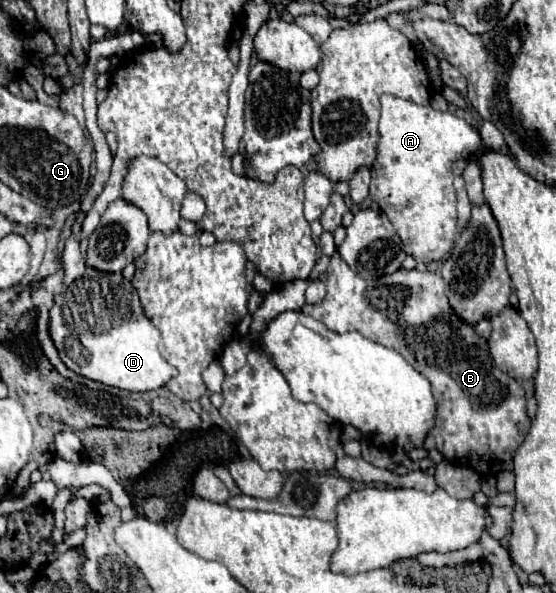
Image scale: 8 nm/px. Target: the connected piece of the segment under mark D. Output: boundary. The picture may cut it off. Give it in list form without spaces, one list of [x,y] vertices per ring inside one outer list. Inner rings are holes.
[[[130,29],[122,35],[116,35],[112,39],[102,39],[90,45],[90,59],[88,67],[84,69],[82,85],[84,85],[84,113],[86,113],[86,129],[90,131],[90,137],[94,141],[96,149],[96,169],[98,173],[94,175],[92,187],[86,193],[86,197],[80,203],[78,215],[72,223],[72,233],[66,239],[64,253],[62,253],[62,265],[64,265],[64,291],[54,299],[54,307],[50,311],[50,335],[60,351],[62,361],[74,369],[76,373],[120,389],[128,391],[152,391],[160,389],[176,377],[176,367],[172,367],[158,351],[158,341],[160,341],[160,331],[152,325],[152,321],[146,317],[136,287],[122,277],[122,273],[102,273],[92,267],[86,267],[86,261],[78,249],[78,237],[82,229],[82,221],[86,213],[92,209],[92,203],[96,197],[102,193],[104,185],[108,183],[110,167],[112,167],[112,155],[108,149],[108,143],[104,139],[104,133],[96,125],[96,77],[94,77],[94,63],[100,57],[106,55],[124,55],[134,49],[138,49],[144,43],[144,37]],[[118,307],[118,317],[110,315]]]

